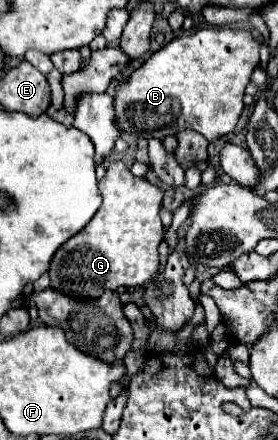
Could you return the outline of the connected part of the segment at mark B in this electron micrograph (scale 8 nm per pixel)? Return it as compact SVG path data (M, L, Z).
M203 28L195 34L183 34L175 40L171 40L169 44L165 44L161 50L157 50L143 66L139 66L127 80L119 80L115 84L115 124L121 132L129 132L135 134L137 138L157 138L157 140L165 140L167 136L173 136L185 128L191 128L199 134L203 134L209 142L215 140L219 134L231 134L233 128L237 126L237 120L241 116L243 110L243 94L245 94L245 86L251 80L251 72L253 68L259 64L259 42L251 36L251 32L247 30L231 30L231 28L221 28L221 30L213 30L213 28Z

